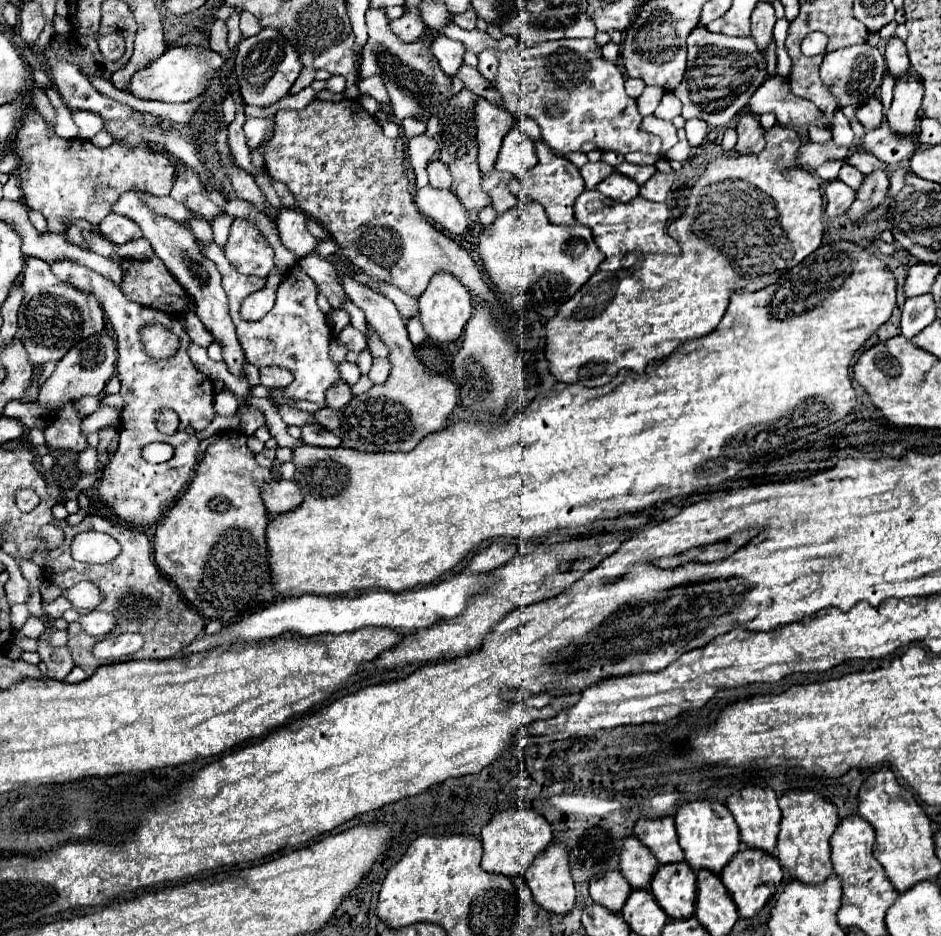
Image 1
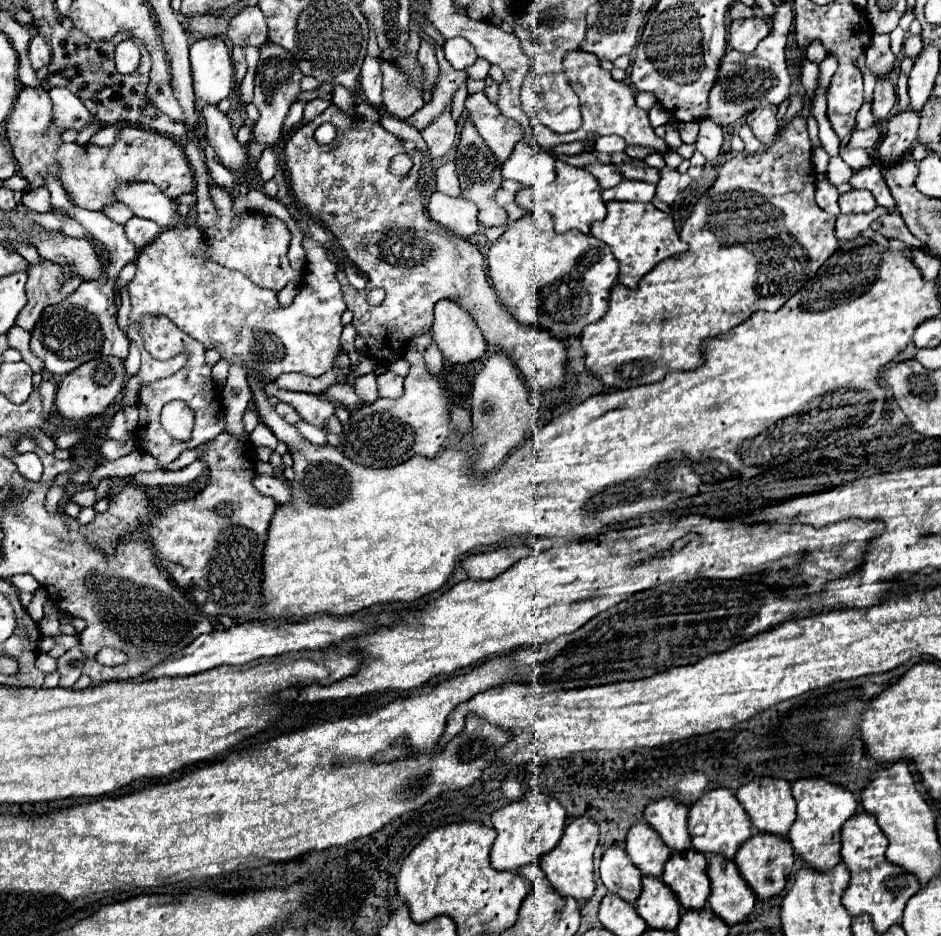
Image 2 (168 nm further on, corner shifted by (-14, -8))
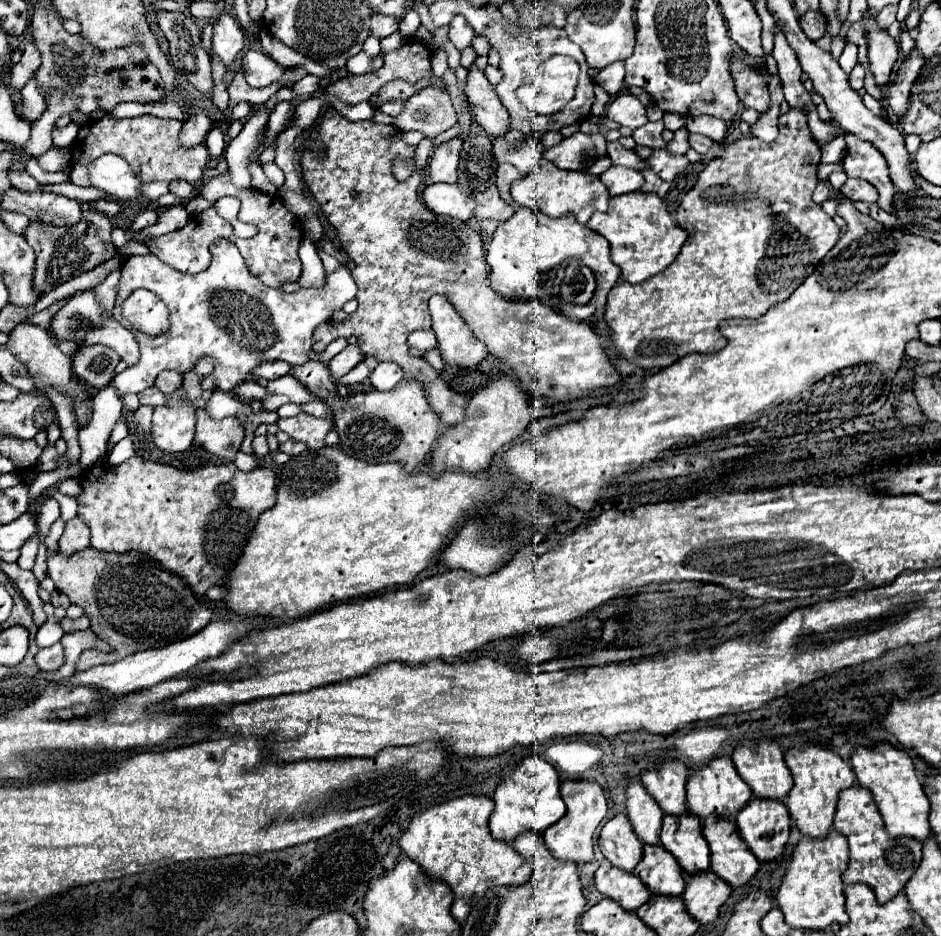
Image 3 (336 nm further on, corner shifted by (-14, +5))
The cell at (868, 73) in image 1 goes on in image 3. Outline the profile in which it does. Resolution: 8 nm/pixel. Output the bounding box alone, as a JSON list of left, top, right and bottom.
[876,5,896,27]

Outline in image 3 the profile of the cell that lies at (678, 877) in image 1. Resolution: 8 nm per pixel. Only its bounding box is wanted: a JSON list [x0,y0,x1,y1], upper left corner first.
[660,813,710,875]

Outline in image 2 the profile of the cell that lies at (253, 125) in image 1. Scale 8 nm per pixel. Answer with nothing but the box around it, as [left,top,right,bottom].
[256,146,276,182]

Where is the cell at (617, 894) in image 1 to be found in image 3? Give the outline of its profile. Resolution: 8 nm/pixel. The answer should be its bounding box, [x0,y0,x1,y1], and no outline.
[598,813,642,873]

